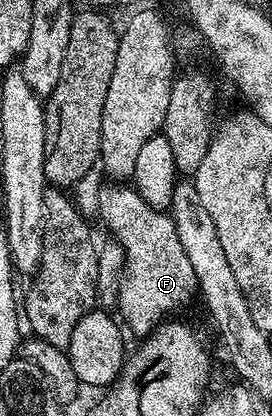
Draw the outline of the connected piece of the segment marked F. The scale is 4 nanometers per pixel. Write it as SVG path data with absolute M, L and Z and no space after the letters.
M114 181L109 184L111 187L102 187L98 191L98 211L102 214L102 219L106 222L106 227L111 231L113 242L118 243L122 247L122 262L124 264L122 269L122 274L116 284L116 296L118 295L118 311L117 314L121 316L124 320L126 318L125 326L128 328L130 326L130 331L137 337L145 337L158 326L159 323L163 322L164 317L169 311L178 311L181 307L186 307L190 302L195 301L196 296L199 294L198 283L196 273L192 271L192 264L188 261L188 256L184 253L184 248L180 245L180 239L176 233L176 225L173 224L171 216L167 214L166 211L161 211L160 209L152 209L152 205L148 205L148 201L144 201L144 197L140 197L140 193L134 190L133 186L123 185L121 182Z

